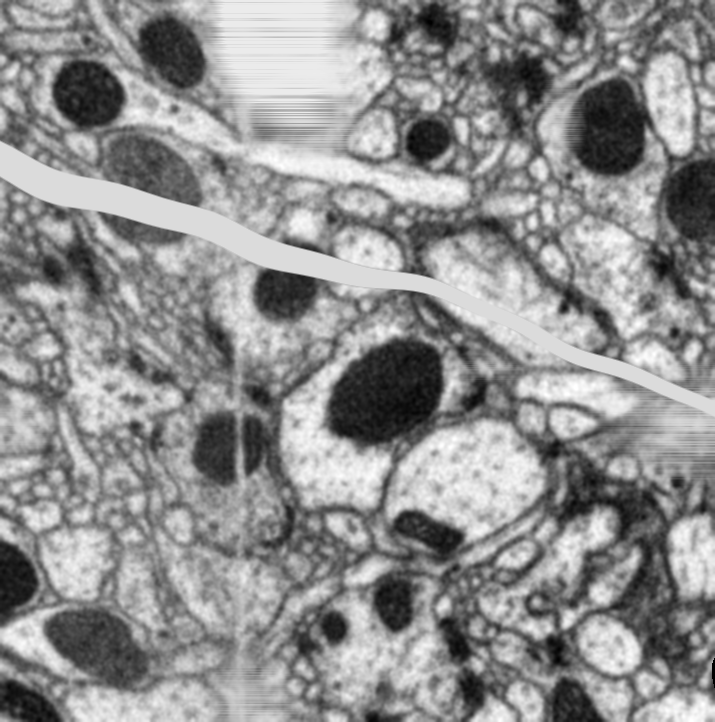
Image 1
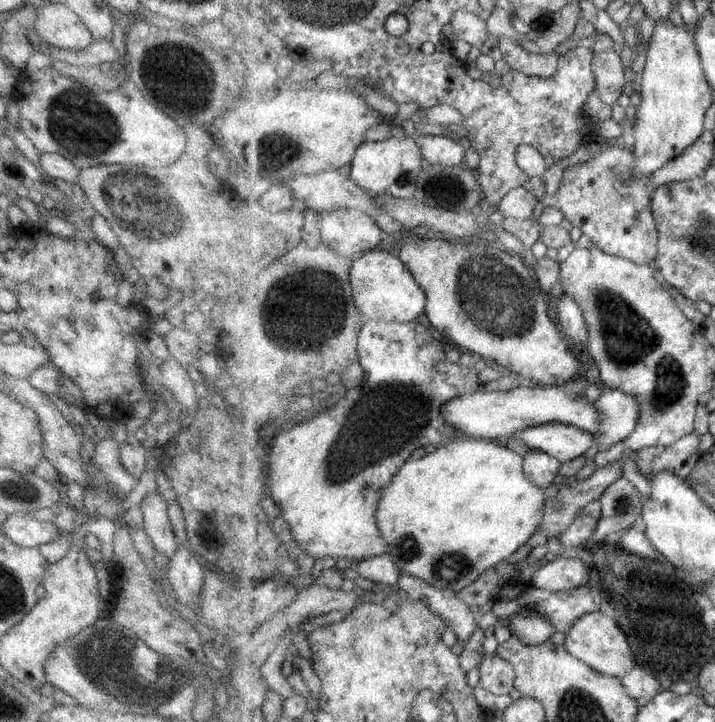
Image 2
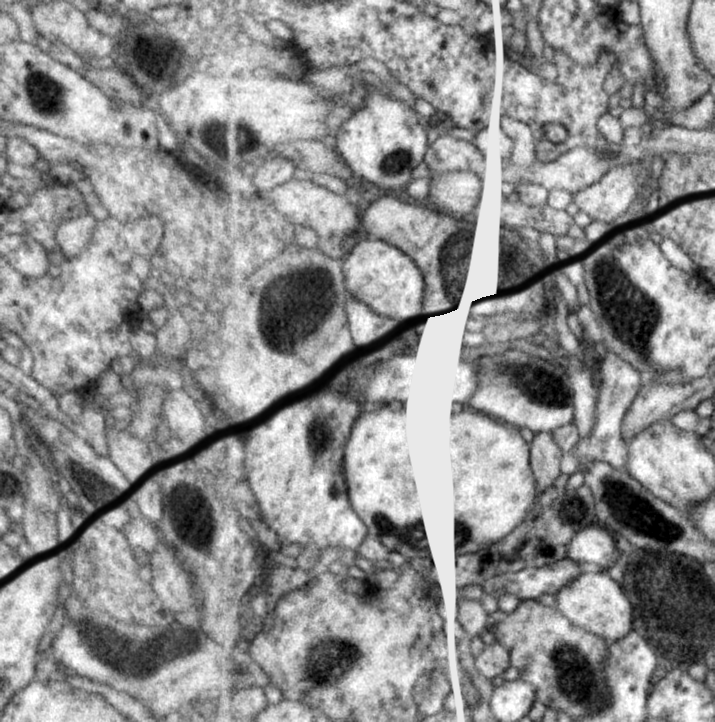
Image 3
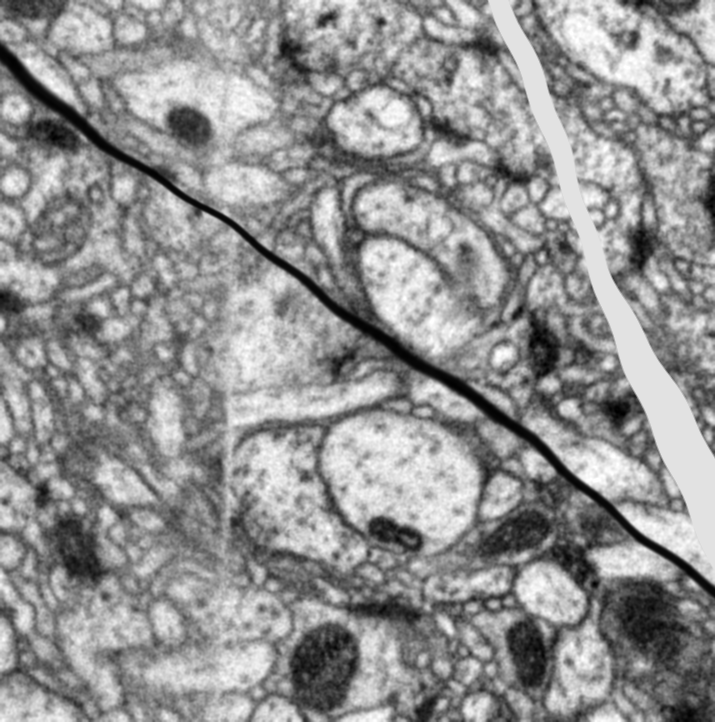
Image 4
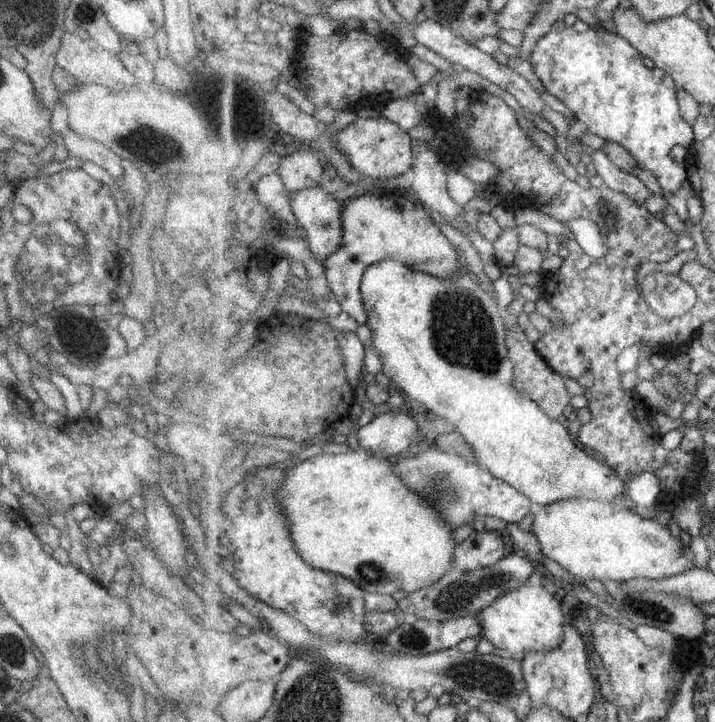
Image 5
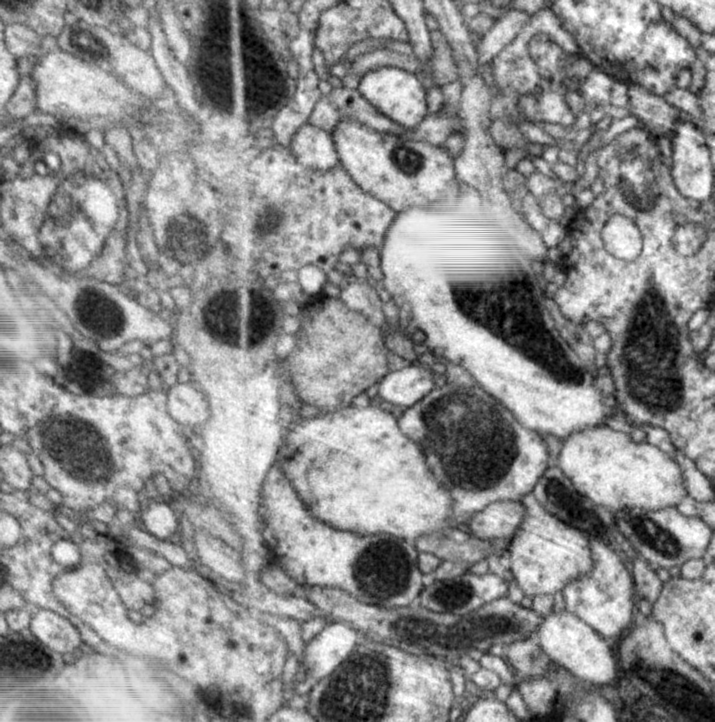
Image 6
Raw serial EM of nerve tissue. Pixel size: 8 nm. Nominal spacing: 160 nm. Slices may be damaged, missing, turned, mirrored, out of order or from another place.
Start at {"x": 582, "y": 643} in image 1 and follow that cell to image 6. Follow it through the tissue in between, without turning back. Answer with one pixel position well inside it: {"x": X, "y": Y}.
{"x": 546, "y": 554}

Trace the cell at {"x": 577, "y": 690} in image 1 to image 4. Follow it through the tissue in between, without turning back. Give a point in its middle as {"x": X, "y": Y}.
{"x": 524, "y": 647}

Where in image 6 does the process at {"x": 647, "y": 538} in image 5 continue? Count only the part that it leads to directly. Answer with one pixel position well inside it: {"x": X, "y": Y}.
{"x": 609, "y": 469}

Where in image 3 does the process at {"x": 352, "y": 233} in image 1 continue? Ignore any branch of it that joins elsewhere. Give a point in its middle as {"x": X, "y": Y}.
{"x": 382, "y": 277}

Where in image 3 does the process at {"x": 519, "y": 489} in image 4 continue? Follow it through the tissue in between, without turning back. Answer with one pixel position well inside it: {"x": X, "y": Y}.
{"x": 546, "y": 453}

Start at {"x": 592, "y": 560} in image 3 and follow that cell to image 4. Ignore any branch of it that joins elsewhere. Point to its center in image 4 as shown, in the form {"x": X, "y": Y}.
{"x": 639, "y": 560}

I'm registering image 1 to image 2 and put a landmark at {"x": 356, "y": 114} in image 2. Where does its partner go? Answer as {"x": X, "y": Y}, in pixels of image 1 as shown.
{"x": 352, "y": 80}

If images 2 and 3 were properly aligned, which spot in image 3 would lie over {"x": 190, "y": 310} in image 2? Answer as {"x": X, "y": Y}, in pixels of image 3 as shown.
{"x": 176, "y": 300}

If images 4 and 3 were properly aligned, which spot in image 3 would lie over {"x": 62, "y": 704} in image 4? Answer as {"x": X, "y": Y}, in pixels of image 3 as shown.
{"x": 84, "y": 708}

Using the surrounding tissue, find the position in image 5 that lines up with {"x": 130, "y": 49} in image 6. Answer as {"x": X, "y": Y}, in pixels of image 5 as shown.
{"x": 123, "y": 73}

